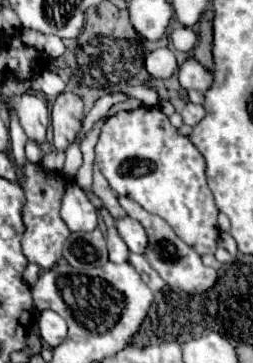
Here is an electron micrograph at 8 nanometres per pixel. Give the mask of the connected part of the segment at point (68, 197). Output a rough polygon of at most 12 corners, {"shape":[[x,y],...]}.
{"shape":[[73,181],[61,217],[69,231],[97,227],[97,209]]}

